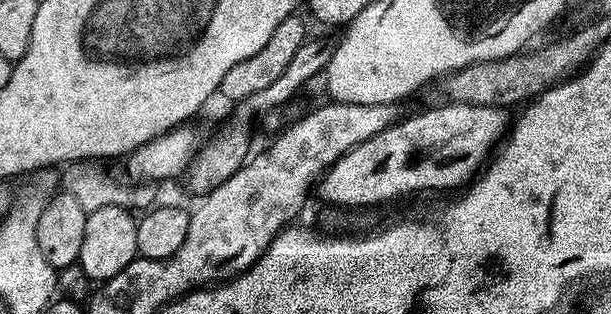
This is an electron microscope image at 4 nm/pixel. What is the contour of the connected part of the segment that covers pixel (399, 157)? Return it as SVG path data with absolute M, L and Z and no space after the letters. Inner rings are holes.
M453 101L443 104L443 107L422 111L411 119L403 118L388 129L376 133L376 137L368 137L368 141L360 141L360 145L348 149L348 153L338 158L318 180L316 195L318 191L319 197L334 207L370 207L373 203L384 203L400 195L410 195L413 191L446 191L449 187L458 189L469 184L507 134L507 112L503 108L488 105Z

